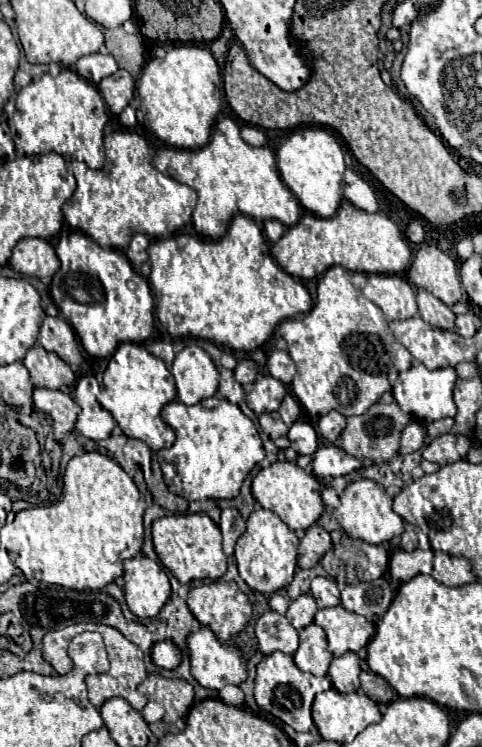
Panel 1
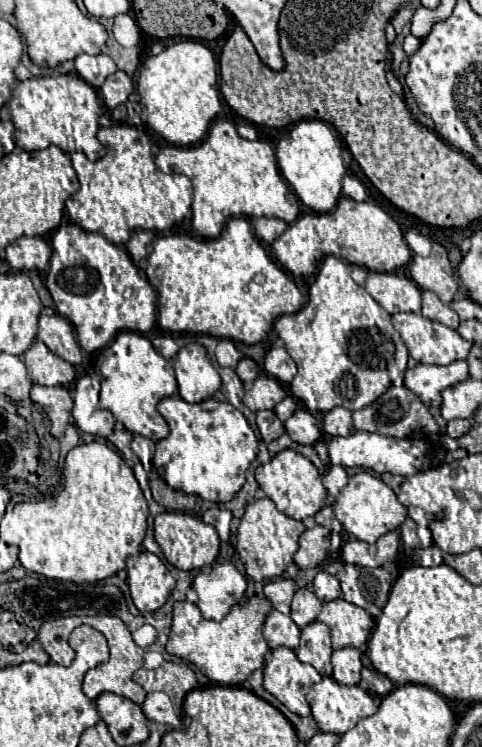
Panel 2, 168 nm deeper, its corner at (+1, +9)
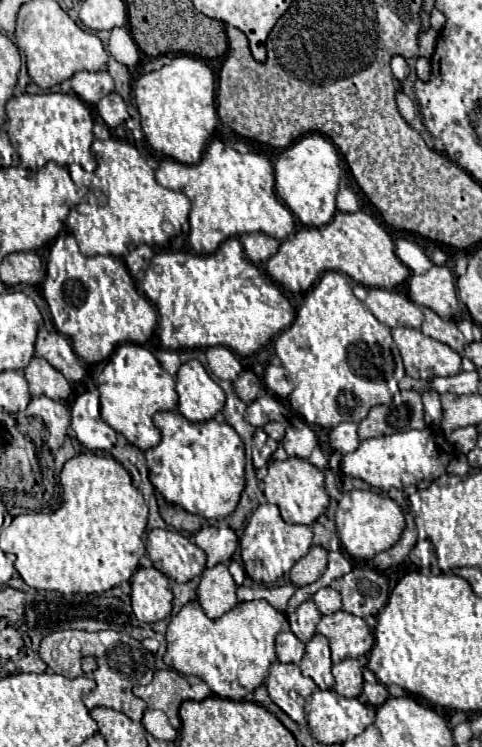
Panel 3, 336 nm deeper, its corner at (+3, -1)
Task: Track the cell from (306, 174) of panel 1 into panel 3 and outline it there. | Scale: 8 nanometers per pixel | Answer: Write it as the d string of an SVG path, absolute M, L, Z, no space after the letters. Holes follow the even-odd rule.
M307 134L303 138L299 138L293 146L289 146L287 150L281 152L281 156L275 164L275 194L301 220L301 224L325 226L337 212L335 196L339 192L339 178L341 178L341 154L335 148L335 144L321 134Z

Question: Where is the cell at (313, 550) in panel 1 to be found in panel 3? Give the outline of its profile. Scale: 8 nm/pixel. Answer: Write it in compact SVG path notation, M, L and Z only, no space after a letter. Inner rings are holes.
M313 546L307 556L303 556L293 568L291 568L291 582L293 586L301 588L307 584L313 584L323 576L327 568L327 550L321 546Z

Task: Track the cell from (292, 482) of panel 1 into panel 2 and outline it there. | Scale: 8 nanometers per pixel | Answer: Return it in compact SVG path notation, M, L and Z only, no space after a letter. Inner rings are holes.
M291 448L273 456L271 462L261 464L255 470L255 478L257 478L257 484L261 486L261 490L267 494L267 498L271 498L275 502L275 506L293 520L303 520L303 518L315 516L325 506L327 490L321 482L321 474L305 456L297 454Z

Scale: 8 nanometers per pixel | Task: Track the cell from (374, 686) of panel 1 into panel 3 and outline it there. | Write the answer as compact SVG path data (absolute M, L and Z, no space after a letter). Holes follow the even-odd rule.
M375 682L375 684L365 684L363 696L365 696L367 704L371 704L371 706L381 706L381 704L389 698L387 688L385 688L383 684L379 684L379 682Z

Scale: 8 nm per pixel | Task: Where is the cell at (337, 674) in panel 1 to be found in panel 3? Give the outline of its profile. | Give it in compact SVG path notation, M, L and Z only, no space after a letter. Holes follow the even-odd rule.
M347 658L339 664L333 666L333 676L335 676L335 686L333 690L341 696L353 696L357 698L363 688L363 676L361 676L361 666L355 658Z

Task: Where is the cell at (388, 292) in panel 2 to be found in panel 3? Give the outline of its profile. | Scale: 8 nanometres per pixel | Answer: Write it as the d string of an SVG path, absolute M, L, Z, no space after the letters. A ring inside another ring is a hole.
M369 288L369 296L365 300L369 312L389 328L407 326L407 328L421 328L423 310L411 302L405 294L383 290L383 288Z

